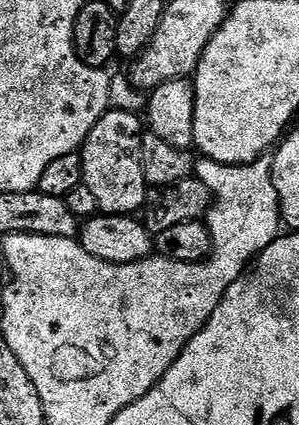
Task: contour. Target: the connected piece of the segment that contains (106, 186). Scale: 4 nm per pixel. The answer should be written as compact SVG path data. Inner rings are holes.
M110 108L99 124L91 128L87 140L81 145L79 153L83 164L83 185L91 188L100 213L133 216L144 204L147 183L141 163L142 133L143 118L140 113L137 115L129 110Z

